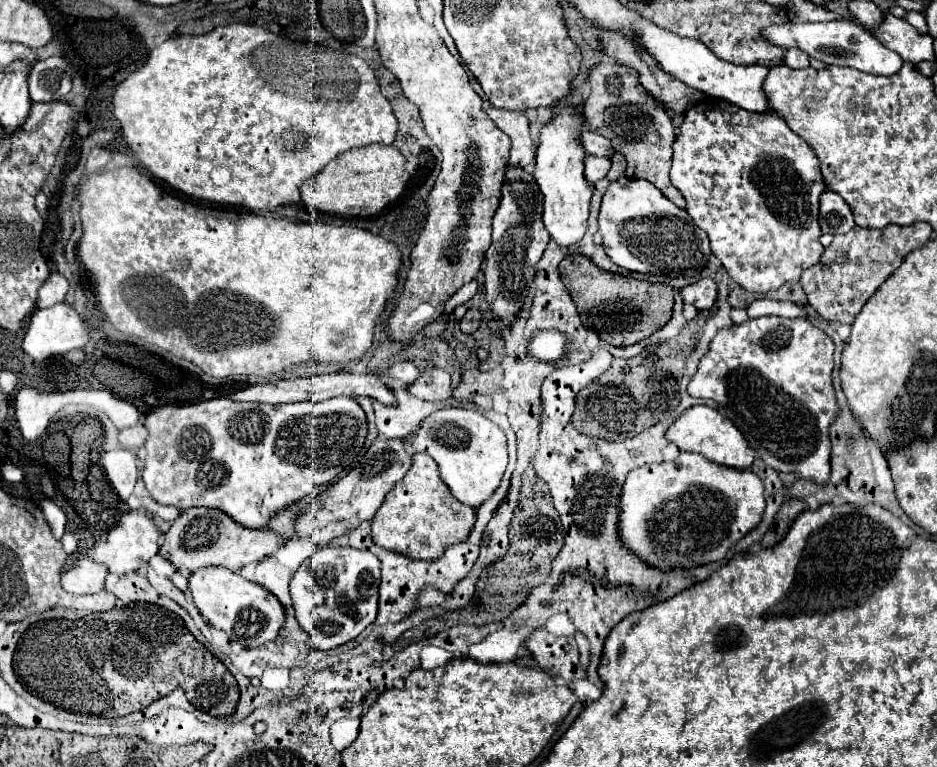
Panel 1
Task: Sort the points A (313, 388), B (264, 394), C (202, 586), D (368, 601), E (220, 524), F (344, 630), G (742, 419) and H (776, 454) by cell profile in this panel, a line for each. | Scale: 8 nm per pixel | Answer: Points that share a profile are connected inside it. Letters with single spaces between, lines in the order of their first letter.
A B
C
D F
E
G H

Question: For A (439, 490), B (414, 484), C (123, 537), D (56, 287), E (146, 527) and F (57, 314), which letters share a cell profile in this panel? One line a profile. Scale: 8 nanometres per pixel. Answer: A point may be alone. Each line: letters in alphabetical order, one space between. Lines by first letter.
A B
C E
D
F

